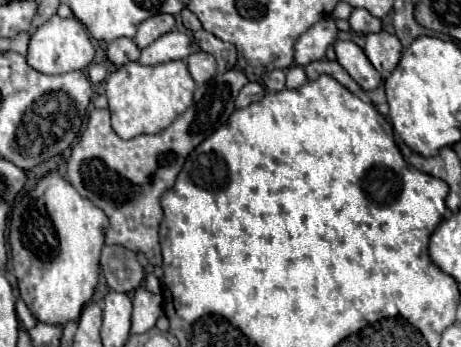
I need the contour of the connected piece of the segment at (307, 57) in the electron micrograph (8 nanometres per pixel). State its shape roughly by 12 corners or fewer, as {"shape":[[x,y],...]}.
{"shape":[[331,17],[305,31],[295,45],[295,63],[323,59],[337,41]]}

